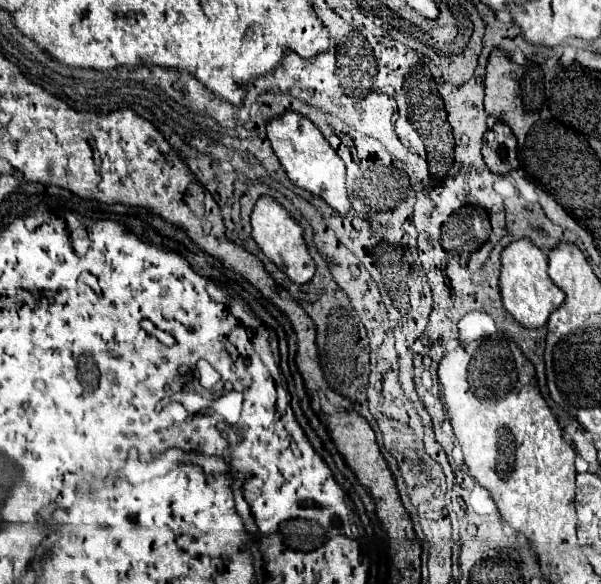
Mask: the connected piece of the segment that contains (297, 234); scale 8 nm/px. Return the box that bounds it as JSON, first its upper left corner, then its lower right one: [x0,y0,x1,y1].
[252,196,316,284]

